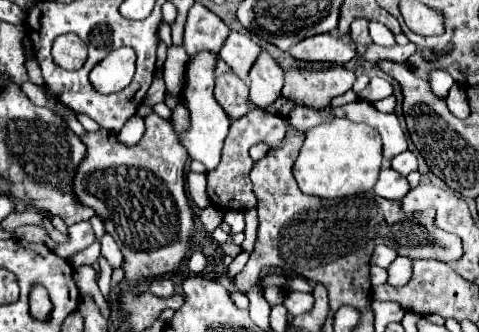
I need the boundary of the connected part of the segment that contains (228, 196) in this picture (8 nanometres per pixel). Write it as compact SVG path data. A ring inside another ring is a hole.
M250 110L246 116L238 118L226 136L224 150L222 150L222 160L214 172L208 174L208 196L214 206L222 210L250 210L256 208L254 192L252 192L252 182L248 178L252 170L252 158L248 154L248 148L264 142L270 148L278 148L282 140L286 138L286 122L280 116L266 114L262 110Z

